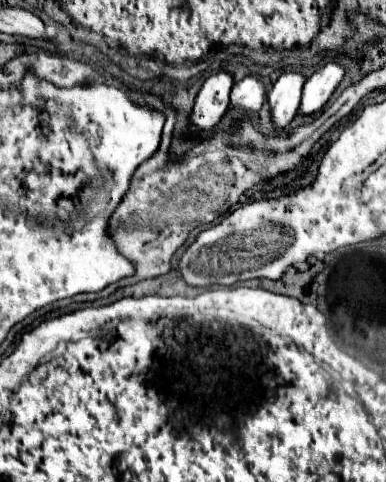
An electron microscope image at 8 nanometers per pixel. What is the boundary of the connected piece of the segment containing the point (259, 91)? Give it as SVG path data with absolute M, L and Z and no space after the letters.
M246 77L240 83L236 83L236 87L232 87L230 109L240 109L246 115L252 115L260 111L264 99L266 99L266 91L262 81L256 77Z

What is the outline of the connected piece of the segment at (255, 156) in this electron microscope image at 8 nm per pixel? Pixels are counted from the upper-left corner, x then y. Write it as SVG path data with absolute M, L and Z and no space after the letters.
M162 105L162 111L166 115L164 131L162 131L162 141L152 155L152 159L146 159L132 175L130 189L110 215L108 223L108 235L116 243L116 249L120 249L120 255L126 259L132 259L132 265L136 265L136 275L128 279L120 279L116 285L108 285L104 291L98 293L80 293L66 303L76 303L76 301L94 301L100 297L106 297L114 293L118 287L126 287L132 283L138 283L142 279L158 277L170 271L170 259L174 251L186 241L188 233L200 225L212 223L216 217L222 217L232 205L238 203L240 199L240 187L244 183L256 181L256 179L266 179L266 177L276 177L278 173L284 173L296 165L300 165L312 145L342 117L336 113L332 115L308 141L304 141L300 147L296 147L290 153L284 155L270 155L264 157L260 153L254 153L250 149L242 147L214 147L210 143L198 143L194 149L186 153L186 157L180 163L170 163L168 161L168 145L172 137L172 129L176 123L176 115L170 107Z

